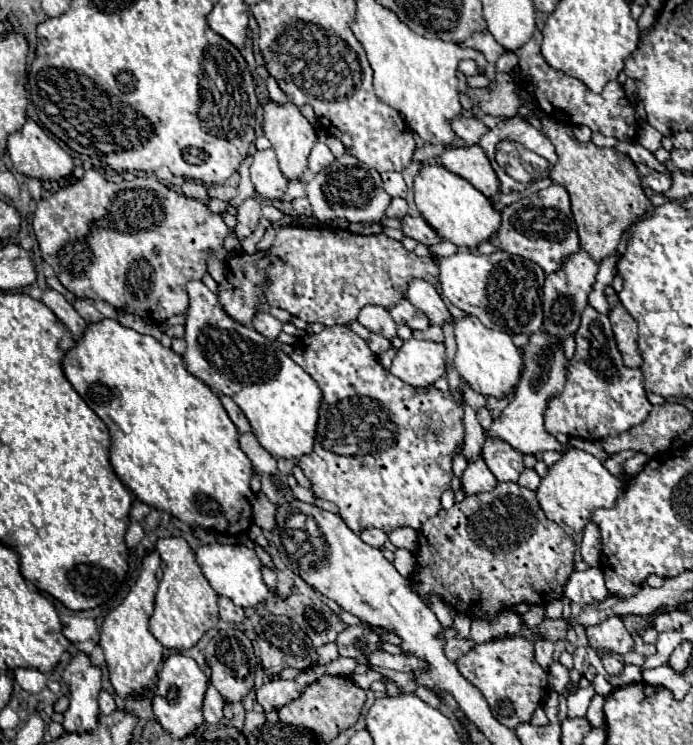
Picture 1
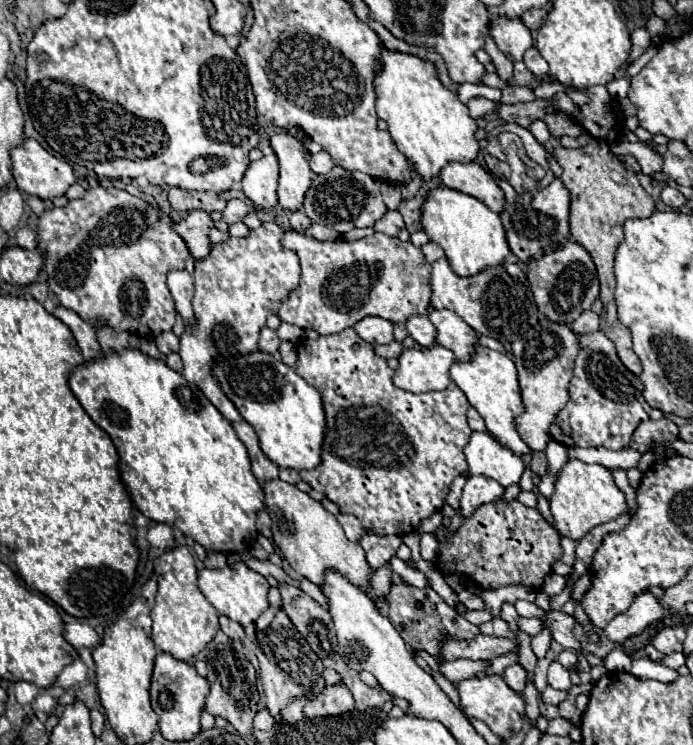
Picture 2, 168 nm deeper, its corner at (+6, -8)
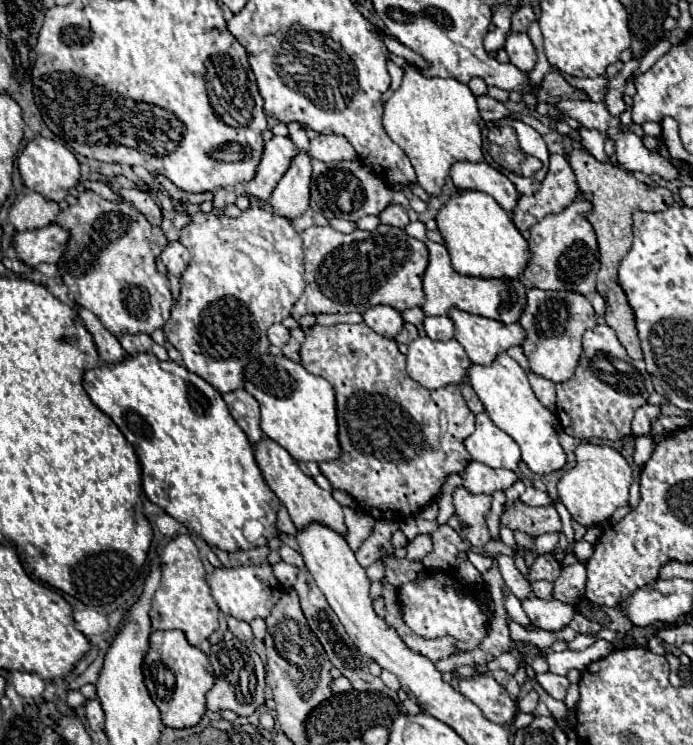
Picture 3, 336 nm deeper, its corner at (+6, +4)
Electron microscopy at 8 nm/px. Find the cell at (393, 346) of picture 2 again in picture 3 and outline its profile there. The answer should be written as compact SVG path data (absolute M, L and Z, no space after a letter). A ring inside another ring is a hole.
M404 324L404 328L394 336L394 340L400 344L410 344L414 338L418 336L418 330L416 330L416 326L412 326L412 324Z

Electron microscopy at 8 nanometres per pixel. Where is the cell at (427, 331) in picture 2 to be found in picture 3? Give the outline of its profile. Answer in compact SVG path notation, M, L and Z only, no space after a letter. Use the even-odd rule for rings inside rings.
M426 316L424 330L434 340L450 340L454 336L454 324L448 316Z

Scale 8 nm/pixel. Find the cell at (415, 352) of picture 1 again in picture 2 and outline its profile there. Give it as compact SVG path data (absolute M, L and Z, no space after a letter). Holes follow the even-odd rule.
M444 346L410 348L400 358L394 384L402 390L424 394L450 386L450 366L456 362L454 352Z

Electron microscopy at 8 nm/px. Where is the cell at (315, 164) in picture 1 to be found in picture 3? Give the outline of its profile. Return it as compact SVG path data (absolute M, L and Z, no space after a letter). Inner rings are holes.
M318 136L310 140L310 156L322 160L326 164L340 162L340 160L354 160L354 148L342 136Z

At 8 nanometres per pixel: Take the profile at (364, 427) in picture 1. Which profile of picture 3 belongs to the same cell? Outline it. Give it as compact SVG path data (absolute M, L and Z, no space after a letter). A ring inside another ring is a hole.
M364 322L334 326L314 324L306 330L300 358L310 374L326 378L336 392L338 440L342 454L336 460L320 462L320 472L334 488L350 494L372 518L396 522L412 518L424 504L436 500L450 474L458 474L472 460L464 448L464 440L474 432L474 414L464 402L462 386L448 384L438 390L428 390L416 384L406 374L406 358L400 354L396 342L372 332Z

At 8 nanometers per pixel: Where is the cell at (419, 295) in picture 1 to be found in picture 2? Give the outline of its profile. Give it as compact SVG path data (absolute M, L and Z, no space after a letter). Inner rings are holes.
M430 308L428 318L436 326L436 340L440 346L452 350L456 354L456 360L470 360L472 348L476 348L478 332L472 330L456 312L452 310L434 310Z

